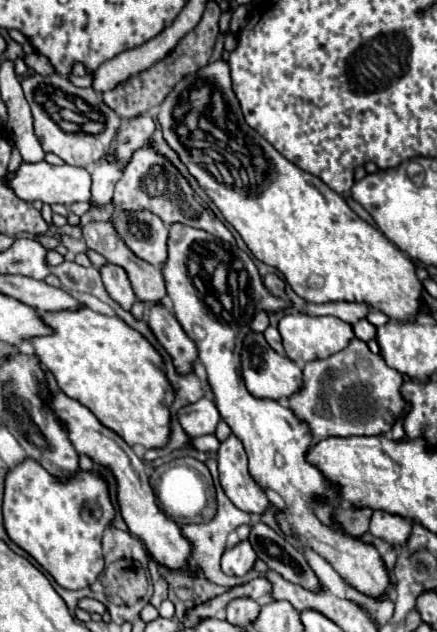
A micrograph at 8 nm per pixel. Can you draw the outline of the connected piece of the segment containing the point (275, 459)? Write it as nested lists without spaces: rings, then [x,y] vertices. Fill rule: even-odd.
[[[169,224],[167,248],[169,254],[163,264],[163,276],[167,284],[167,296],[173,302],[175,318],[199,348],[199,360],[207,370],[217,410],[231,432],[243,442],[243,448],[249,456],[251,476],[263,488],[275,490],[285,500],[287,510],[277,514],[281,530],[285,534],[303,536],[305,542],[359,592],[369,596],[381,596],[389,592],[391,578],[383,560],[379,558],[379,552],[363,540],[343,534],[335,524],[325,526],[311,512],[315,506],[313,496],[319,496],[323,504],[333,504],[339,494],[337,488],[305,460],[305,454],[311,448],[311,432],[307,424],[297,420],[293,412],[279,402],[255,398],[245,388],[241,378],[241,348],[253,316],[259,310],[283,310],[289,306],[289,302],[267,292],[257,266],[245,252],[205,230],[185,224]],[[195,324],[203,328],[203,338],[195,336]]]

